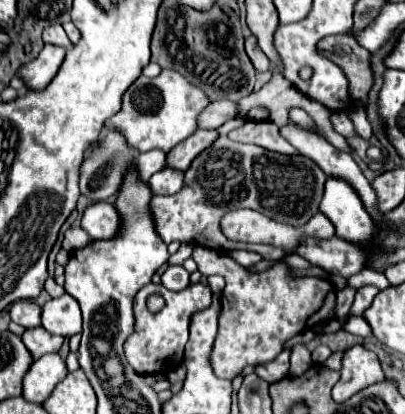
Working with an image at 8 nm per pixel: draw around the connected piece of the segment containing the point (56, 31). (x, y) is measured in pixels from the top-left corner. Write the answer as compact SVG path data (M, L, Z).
M55 24L55 26L47 26L47 30L43 30L43 42L45 44L55 44L55 46L63 46L65 50L69 50L73 44L71 40L67 38L65 30L61 28L61 24Z

